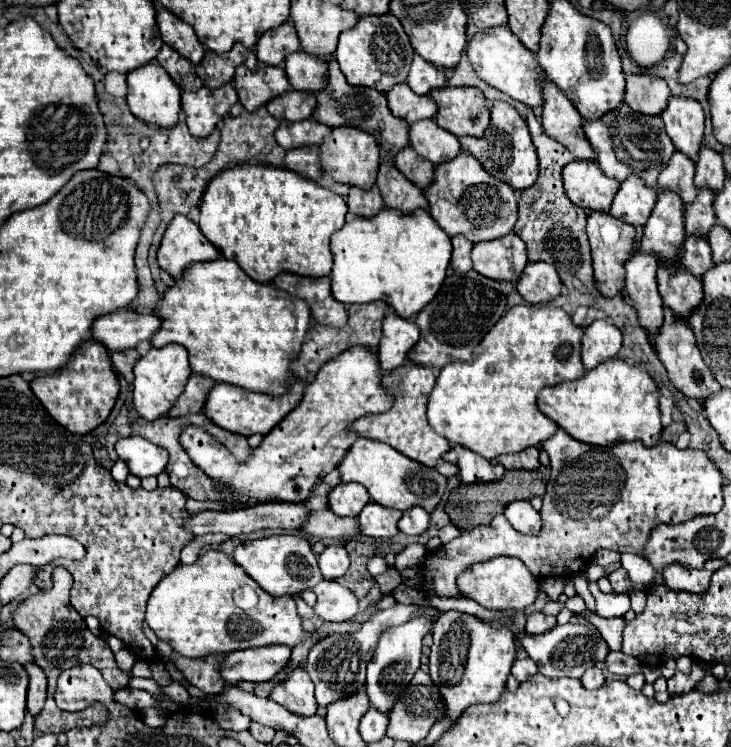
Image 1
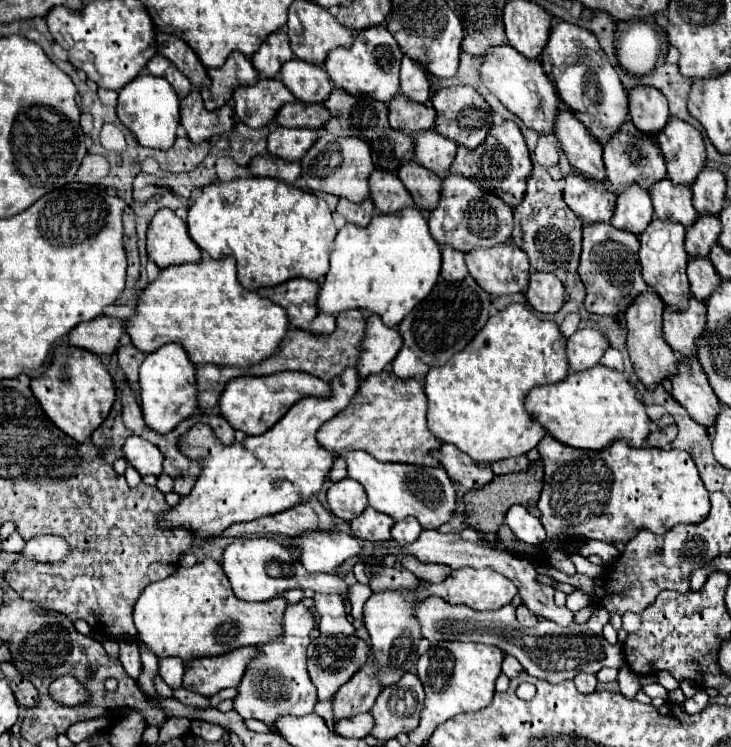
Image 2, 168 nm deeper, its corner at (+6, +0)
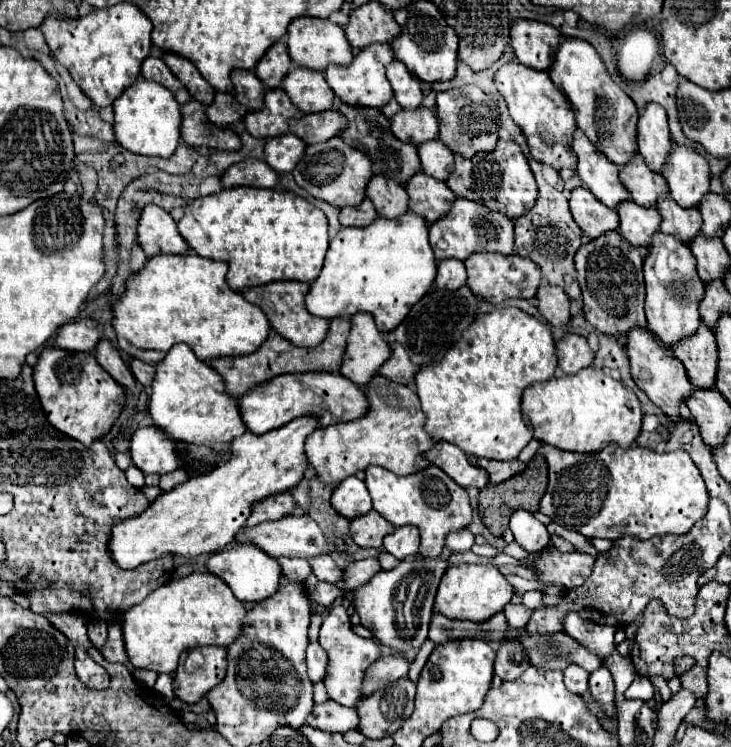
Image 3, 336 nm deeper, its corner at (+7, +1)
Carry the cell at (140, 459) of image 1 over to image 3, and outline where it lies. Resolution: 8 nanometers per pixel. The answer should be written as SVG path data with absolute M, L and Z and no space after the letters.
M151 425L137 429L131 437L131 459L133 463L147 475L157 473L165 475L181 467L181 457L175 451L175 445L171 439L165 437L165 433Z

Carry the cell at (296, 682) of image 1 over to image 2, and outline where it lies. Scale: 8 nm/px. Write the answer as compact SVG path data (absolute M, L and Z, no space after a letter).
M288 604L282 618L284 634L282 638L270 640L256 646L258 654L248 662L238 694L234 698L234 710L242 718L256 718L264 722L270 730L280 716L306 716L314 710L316 688L306 670L306 648L310 644L310 630L316 626L310 608L300 604Z

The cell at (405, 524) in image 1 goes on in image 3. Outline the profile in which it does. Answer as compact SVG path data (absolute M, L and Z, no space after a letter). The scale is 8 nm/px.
M413 525L397 527L395 533L385 537L383 547L387 549L387 553L391 553L397 559L403 559L411 553L417 553L419 551L419 529Z

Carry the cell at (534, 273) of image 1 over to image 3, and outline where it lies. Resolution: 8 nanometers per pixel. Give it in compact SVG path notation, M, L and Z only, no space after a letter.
M541 283L537 289L537 309L539 313L557 327L563 327L571 313L569 313L569 297L565 295L565 291L559 285L549 285L549 283Z

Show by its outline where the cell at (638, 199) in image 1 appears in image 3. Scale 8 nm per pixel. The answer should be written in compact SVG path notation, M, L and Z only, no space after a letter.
M621 201L617 205L619 213L619 233L631 245L649 245L651 235L659 229L661 217L657 209L641 209L635 201Z

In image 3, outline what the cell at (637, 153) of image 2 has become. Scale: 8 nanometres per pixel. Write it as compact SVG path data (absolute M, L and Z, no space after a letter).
M639 151L619 169L619 179L631 193L631 199L643 207L655 207L659 197L669 197L669 185L661 173L651 171Z

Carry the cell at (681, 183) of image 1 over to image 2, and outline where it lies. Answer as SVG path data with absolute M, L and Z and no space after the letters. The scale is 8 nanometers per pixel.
M664 178L650 188L650 198L656 218L678 222L684 228L692 226L692 222L698 218L698 212L692 206L692 192L688 186L674 186L668 178Z

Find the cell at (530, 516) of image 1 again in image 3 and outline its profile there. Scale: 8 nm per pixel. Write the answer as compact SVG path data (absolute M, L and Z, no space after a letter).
M529 511L513 513L509 521L509 529L515 535L515 541L529 553L541 551L549 543L549 533L541 521L537 521Z

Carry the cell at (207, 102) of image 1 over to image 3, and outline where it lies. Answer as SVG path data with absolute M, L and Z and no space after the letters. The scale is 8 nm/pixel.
M187 101L181 107L181 117L181 137L189 147L207 145L221 151L237 151L241 147L241 139L229 127L215 127L207 119L205 105L201 105L201 101Z

